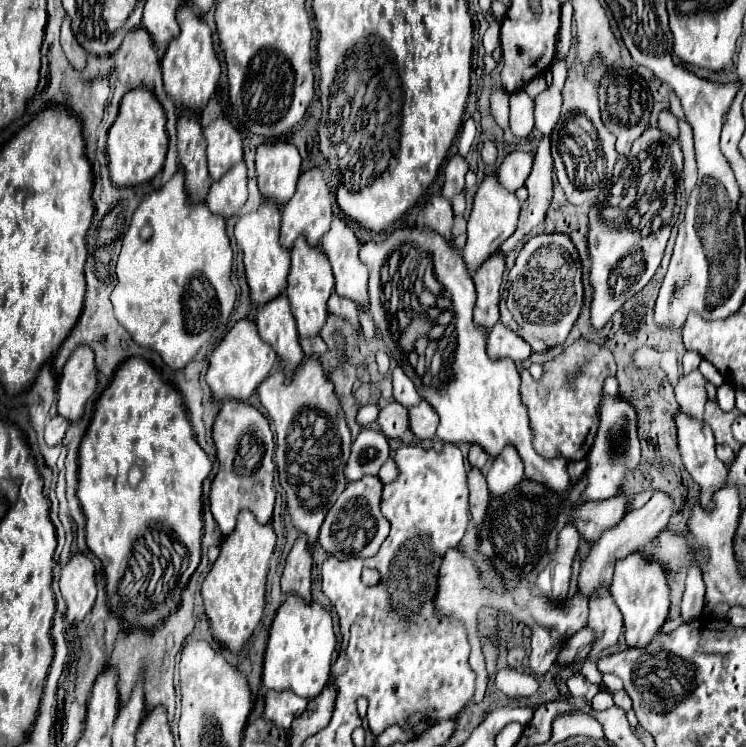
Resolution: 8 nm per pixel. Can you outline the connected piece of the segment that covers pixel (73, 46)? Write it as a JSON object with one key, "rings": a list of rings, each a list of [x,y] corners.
{"rings":[[[66,17],[64,19],[64,23],[62,23],[62,37],[60,37],[60,41],[62,41],[62,49],[64,49],[64,55],[66,55],[66,59],[70,61],[70,65],[76,69],[76,71],[82,71],[84,67],[86,67],[86,57],[88,57],[88,53],[80,47],[80,43],[76,41],[76,37],[74,37],[74,33],[72,33],[72,29],[70,29],[70,19]]]}

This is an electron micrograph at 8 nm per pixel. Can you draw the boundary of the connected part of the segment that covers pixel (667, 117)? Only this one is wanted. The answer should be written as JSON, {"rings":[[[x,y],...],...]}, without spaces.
{"rings":[[[662,111],[660,119],[658,119],[658,129],[664,131],[666,135],[678,139],[680,137],[680,129],[678,129],[678,119],[670,113],[670,111]]]}

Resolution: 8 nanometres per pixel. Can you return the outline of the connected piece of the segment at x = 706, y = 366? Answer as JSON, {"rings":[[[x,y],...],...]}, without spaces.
{"rings":[[[702,359],[702,363],[700,363],[700,371],[702,371],[702,375],[704,375],[708,381],[712,381],[716,387],[724,383],[724,377],[718,373],[718,369],[716,369],[712,363],[708,363],[706,359]]]}

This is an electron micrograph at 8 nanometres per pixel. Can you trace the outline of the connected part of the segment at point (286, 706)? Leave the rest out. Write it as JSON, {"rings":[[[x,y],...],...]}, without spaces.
{"rings":[[[268,691],[264,697],[264,719],[274,721],[282,729],[290,729],[292,721],[306,709],[306,699],[292,691]]]}

